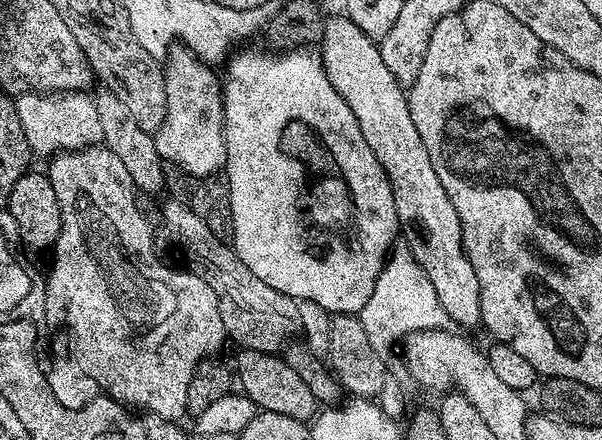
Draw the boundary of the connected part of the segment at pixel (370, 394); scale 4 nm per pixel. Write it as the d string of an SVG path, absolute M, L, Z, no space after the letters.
M333 315L330 322L330 358L327 361L331 373L349 397L370 400L386 415L396 418L404 408L404 392L384 358L370 346L370 338L366 338L366 326L362 326L359 315Z

